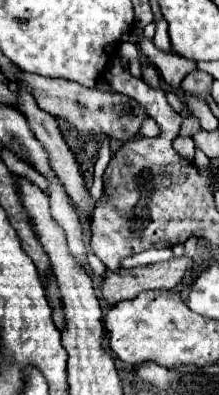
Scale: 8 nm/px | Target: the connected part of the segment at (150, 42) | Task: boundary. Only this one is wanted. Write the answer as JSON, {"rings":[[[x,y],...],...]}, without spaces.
{"rings":[[[136,29],[134,33],[138,37],[138,47],[140,47],[142,55],[146,57],[148,63],[152,63],[158,69],[158,73],[164,79],[166,85],[178,89],[182,79],[190,71],[196,69],[196,61],[190,61],[190,59],[186,59],[186,57],[182,57],[182,55],[178,55],[174,51],[162,51],[162,49],[158,49],[154,45],[154,39],[148,39],[142,29]]]}

